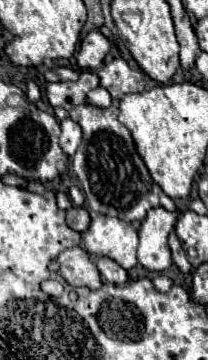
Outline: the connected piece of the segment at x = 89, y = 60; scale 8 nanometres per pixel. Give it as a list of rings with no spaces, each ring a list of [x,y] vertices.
[[[93,30],[81,40],[81,48],[77,54],[77,66],[81,70],[97,70],[103,64],[103,58],[109,52],[109,48],[111,48],[109,40],[99,30]]]

